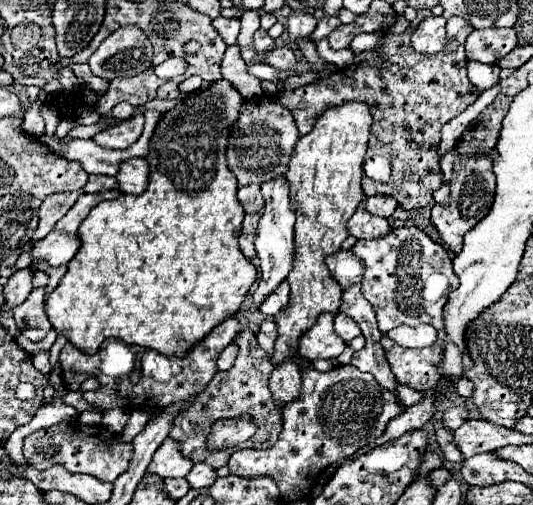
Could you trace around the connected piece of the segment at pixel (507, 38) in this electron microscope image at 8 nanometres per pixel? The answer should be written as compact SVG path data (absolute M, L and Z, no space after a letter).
M474 29L466 39L466 57L480 63L496 63L516 47L514 29Z

